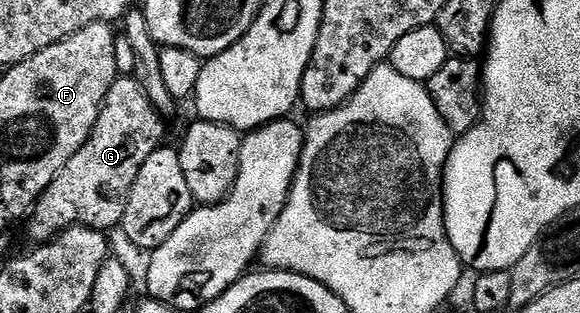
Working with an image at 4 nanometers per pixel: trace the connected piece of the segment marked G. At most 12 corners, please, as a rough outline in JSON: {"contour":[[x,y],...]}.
{"contour":[[129,75],[32,210],[44,243],[120,226],[166,118]]}

